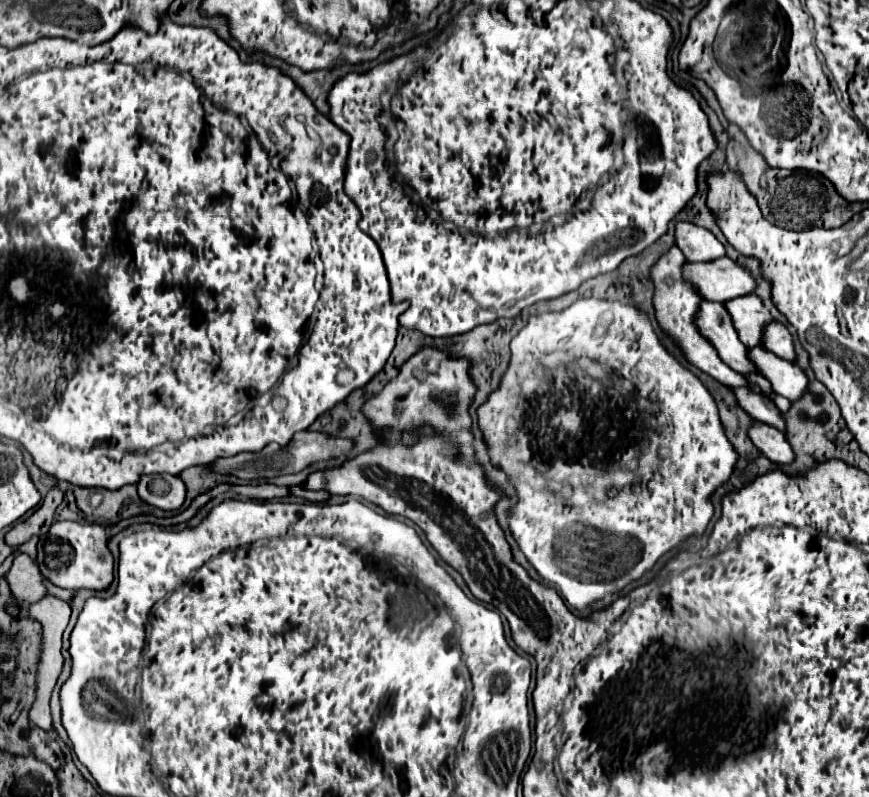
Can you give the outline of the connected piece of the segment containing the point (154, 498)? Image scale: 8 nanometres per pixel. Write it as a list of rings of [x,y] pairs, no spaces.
[[[158,473],[158,475],[144,475],[138,481],[138,495],[148,505],[174,511],[180,509],[186,497],[186,487],[180,477]]]

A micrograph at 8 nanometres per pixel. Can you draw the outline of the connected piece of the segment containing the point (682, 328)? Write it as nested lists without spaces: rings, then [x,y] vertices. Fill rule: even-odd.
[[[672,247],[664,257],[660,257],[660,261],[652,267],[652,279],[656,283],[656,293],[654,293],[654,307],[656,307],[656,319],[662,325],[662,329],[672,335],[678,345],[684,349],[686,359],[696,365],[698,369],[706,371],[708,375],[712,375],[714,379],[718,379],[722,385],[736,389],[736,387],[746,387],[752,393],[760,391],[758,385],[746,381],[746,377],[742,373],[736,373],[734,369],[728,369],[728,365],[724,365],[724,361],[720,361],[720,355],[716,353],[716,347],[706,341],[706,337],[700,333],[698,325],[696,325],[696,317],[700,313],[700,303],[704,301],[704,297],[696,291],[696,287],[684,279],[684,271],[682,267],[686,265],[686,257],[678,247]]]

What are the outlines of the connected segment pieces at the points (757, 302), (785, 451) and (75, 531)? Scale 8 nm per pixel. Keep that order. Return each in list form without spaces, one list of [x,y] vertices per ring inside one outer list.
[[[744,295],[744,297],[736,297],[732,301],[726,301],[724,305],[732,315],[740,341],[744,341],[744,345],[750,349],[752,349],[752,345],[764,347],[764,341],[762,341],[764,325],[772,323],[774,317],[772,317],[770,309],[764,307],[762,299],[758,295]]]
[[[754,423],[752,429],[748,431],[748,437],[756,443],[756,447],[772,461],[772,463],[780,463],[780,465],[790,465],[790,461],[794,461],[794,453],[792,447],[788,445],[788,439],[784,437],[784,433],[780,433],[778,429],[770,427],[770,425],[762,425],[762,423]]]
[[[221,483],[218,487],[214,487],[214,489],[198,495],[186,511],[182,511],[182,513],[178,513],[172,517],[159,518],[153,515],[141,514],[121,520],[118,522],[118,525],[112,525],[112,527],[110,525],[80,525],[80,523],[74,523],[74,521],[56,521],[50,527],[50,531],[44,537],[40,537],[40,541],[38,541],[38,559],[36,561],[40,565],[40,571],[54,585],[64,587],[68,591],[76,591],[76,589],[82,587],[80,579],[78,579],[78,573],[82,569],[84,575],[86,575],[84,587],[88,587],[88,589],[106,589],[114,579],[114,558],[110,551],[108,551],[108,547],[106,547],[106,543],[108,543],[108,539],[112,535],[116,535],[120,529],[125,529],[133,523],[150,522],[162,527],[184,523],[190,517],[194,517],[194,513],[202,505],[206,505],[212,498],[224,493],[224,491],[228,491],[228,489],[234,489],[242,497],[248,497],[248,499],[276,499],[276,497],[288,497],[290,495],[288,487],[278,487],[278,485],[270,485],[270,483],[258,485],[258,487],[252,487],[252,485],[240,487],[240,485]]]

